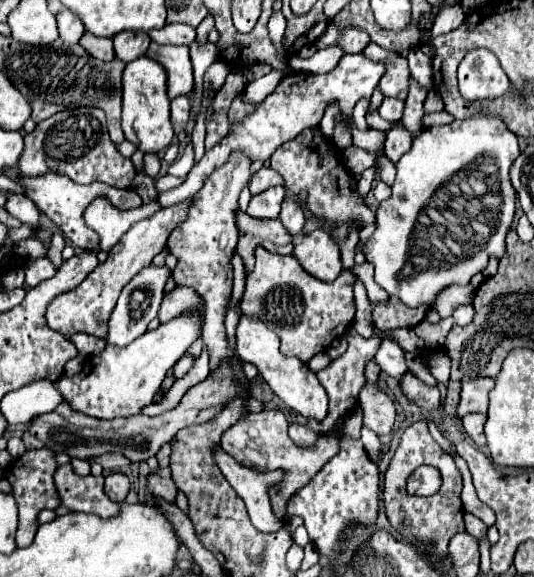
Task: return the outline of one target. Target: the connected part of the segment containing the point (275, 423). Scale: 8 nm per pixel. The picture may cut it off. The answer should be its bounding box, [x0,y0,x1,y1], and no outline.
[221,409,325,523]

